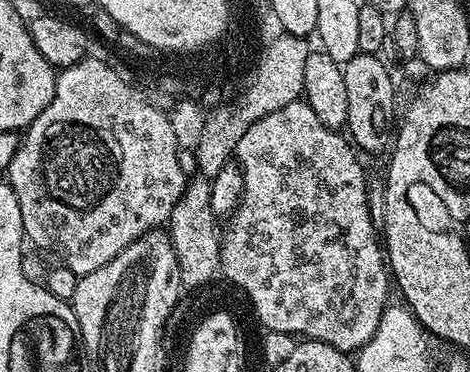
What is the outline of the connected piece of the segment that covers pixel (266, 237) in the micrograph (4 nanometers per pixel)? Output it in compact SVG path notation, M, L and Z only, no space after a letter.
M300 99L289 103L289 107L281 107L281 111L273 111L273 115L265 115L257 119L257 123L253 123L249 131L241 135L241 143L237 143L234 156L243 171L243 197L229 218L231 230L228 233L226 230L219 242L219 268L222 276L227 276L239 288L236 290L242 291L246 297L255 300L258 312L262 314L262 319L267 322L267 325L282 331L288 329L300 339L329 343L343 353L354 354L373 339L377 325L381 322L383 310L389 305L389 299L387 299L389 266L385 260L384 246L377 236L377 226L371 221L367 202L369 177L363 174L363 165L359 162L360 154L342 132L325 127L325 123L317 119L313 107L309 107L306 100Z

